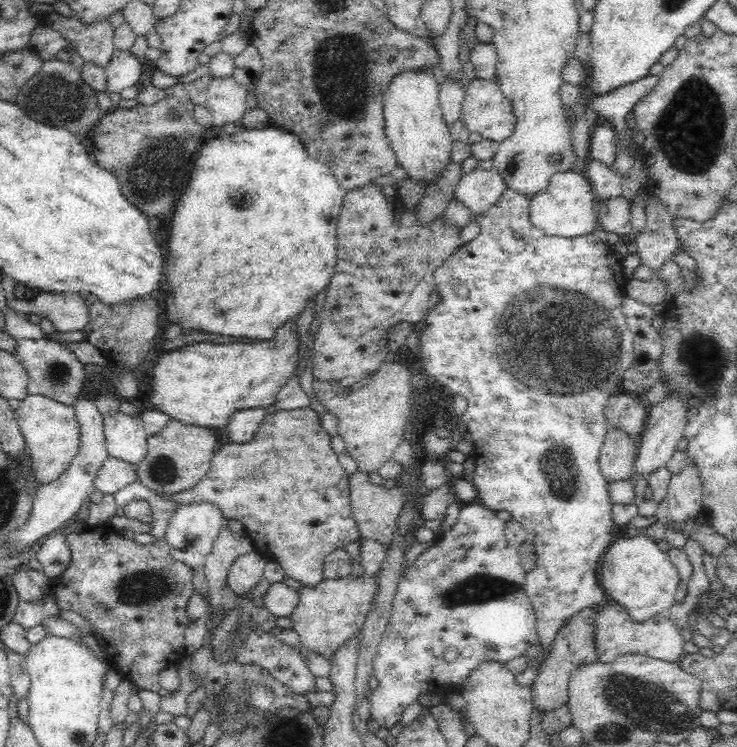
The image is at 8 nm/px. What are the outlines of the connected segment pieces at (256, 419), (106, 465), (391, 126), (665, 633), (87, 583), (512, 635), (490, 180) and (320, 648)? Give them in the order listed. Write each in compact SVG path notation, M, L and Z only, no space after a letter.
M266 407L237 410L223 428L226 436L228 435L228 440L240 444L253 440L268 414Z
M109 457L98 470L96 478L94 478L93 490L104 495L114 495L136 480L136 465L118 458Z
M406 69L396 73L390 81L390 86L384 94L384 116L385 116L385 133L396 153L396 160L407 170L407 174L422 181L424 186L432 180L446 164L450 162L449 154L451 144L450 129L444 122L441 103L439 102L439 83L432 73L423 69Z
M610 602L603 605L596 612L596 649L598 659L602 662L610 662L617 656L626 653L642 654L666 662L679 663L686 656L684 651L684 637L682 629L678 627L667 614L654 615L644 622L636 622L630 618L625 606Z
M107 522L67 534L65 541L70 549L70 564L60 576L48 583L59 610L71 610L82 616L89 624L92 635L96 632L102 636L108 634L108 642L116 650L116 670L132 681L139 690L158 692L161 689L161 670L177 666L186 655L184 633L190 624L187 604L195 592L193 570L172 556L164 538L157 538L150 544L137 543L130 535L122 535Z
M480 503L461 504L458 519L448 529L444 529L439 537L433 539L433 543L415 560L414 564L403 570L403 576L398 584L394 600L392 602L391 615L387 627L381 632L381 639L376 647L377 654L372 659L373 676L378 680L379 687L371 694L371 718L381 727L391 729L394 724L400 723L403 712L411 703L418 701L424 694L435 694L445 699L451 693L459 692L462 684L470 678L474 668L478 668L482 662L499 662L505 664L513 658L520 658L526 654L538 640L538 627L536 627L536 613L525 593L525 575L527 571L522 567L519 547L510 546L506 538L506 523L495 512L489 510Z
M494 168L472 170L459 178L454 196L456 203L467 206L475 218L494 206L506 189L504 177Z
M349 575L345 578L323 579L317 586L298 589L298 604L287 617L292 622L292 630L298 634L299 642L306 649L326 655L331 660L333 652L343 642L358 631L361 632L377 587L377 575L364 575L360 578Z

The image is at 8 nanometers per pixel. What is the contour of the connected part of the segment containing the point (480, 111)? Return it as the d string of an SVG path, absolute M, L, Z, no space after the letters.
M470 78L461 110L461 123L483 139L504 140L514 130L514 113L495 79Z

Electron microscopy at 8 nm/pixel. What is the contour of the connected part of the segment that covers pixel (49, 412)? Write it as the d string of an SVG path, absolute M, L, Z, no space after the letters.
M29 394L20 406L14 409L14 416L18 421L37 480L41 484L57 480L81 450L81 431L73 405L66 405L46 395Z

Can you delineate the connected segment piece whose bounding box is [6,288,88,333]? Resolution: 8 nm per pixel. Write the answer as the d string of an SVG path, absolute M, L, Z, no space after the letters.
M6 288L6 296L8 308L49 320L56 333L79 331L87 323L86 301L79 294L40 292L30 300L19 300Z

